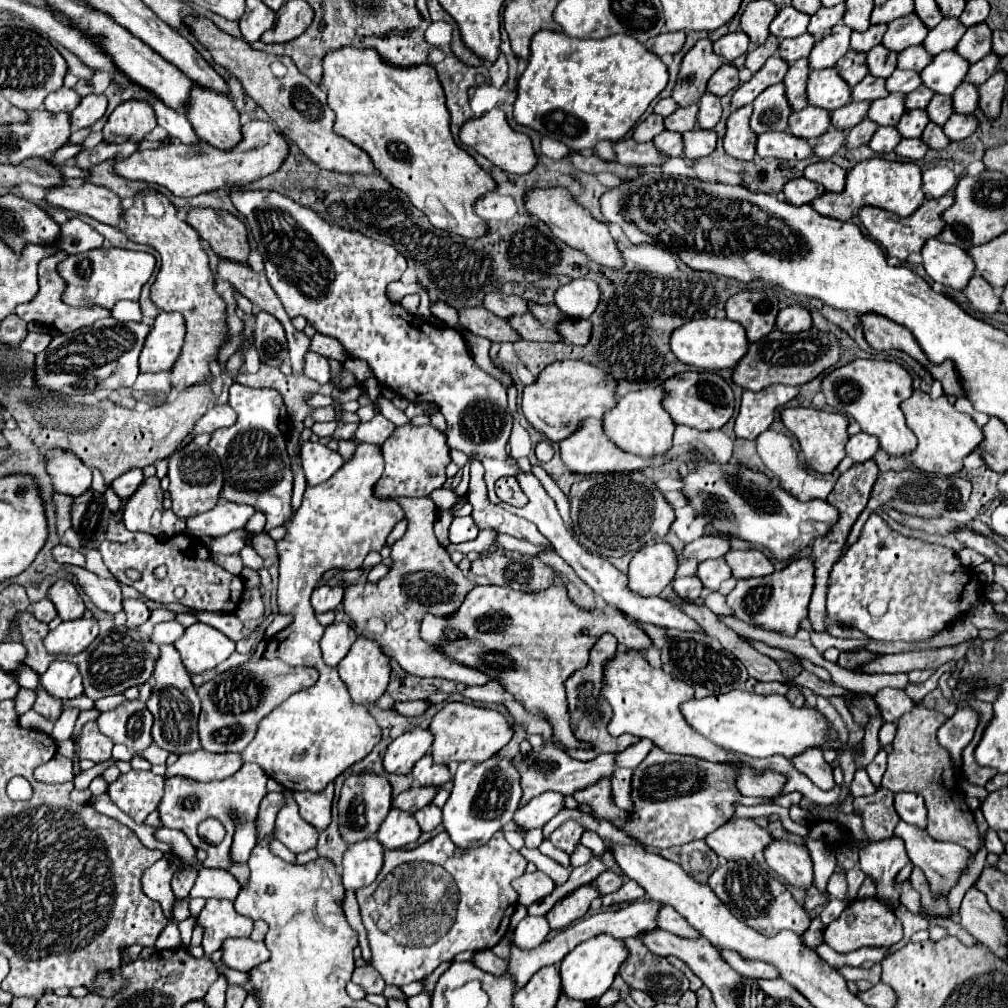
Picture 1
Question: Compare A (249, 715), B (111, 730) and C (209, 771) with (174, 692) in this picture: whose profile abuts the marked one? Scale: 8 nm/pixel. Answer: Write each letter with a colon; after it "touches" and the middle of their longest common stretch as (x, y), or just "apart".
A: touches (198, 718)
B: touches (153, 721)
C: touches (189, 752)

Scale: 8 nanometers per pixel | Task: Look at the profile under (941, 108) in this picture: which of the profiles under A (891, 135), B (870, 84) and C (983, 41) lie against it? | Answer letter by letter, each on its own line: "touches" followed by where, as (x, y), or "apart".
A: apart
B: apart
C: apart

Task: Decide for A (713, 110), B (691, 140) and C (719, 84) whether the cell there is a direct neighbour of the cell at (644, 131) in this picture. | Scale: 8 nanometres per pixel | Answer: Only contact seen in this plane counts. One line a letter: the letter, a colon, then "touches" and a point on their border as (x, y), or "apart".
A: apart
B: apart
C: apart

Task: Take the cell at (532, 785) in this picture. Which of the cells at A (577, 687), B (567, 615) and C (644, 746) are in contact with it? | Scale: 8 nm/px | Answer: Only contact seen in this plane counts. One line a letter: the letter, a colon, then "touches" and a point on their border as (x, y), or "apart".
A: touches (593, 757)
B: touches (559, 747)
C: touches (615, 760)

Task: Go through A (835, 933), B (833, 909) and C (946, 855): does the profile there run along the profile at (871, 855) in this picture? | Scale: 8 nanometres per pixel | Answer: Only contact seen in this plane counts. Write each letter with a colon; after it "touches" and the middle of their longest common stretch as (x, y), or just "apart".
A: touches (884, 902)
B: apart
C: touches (904, 845)

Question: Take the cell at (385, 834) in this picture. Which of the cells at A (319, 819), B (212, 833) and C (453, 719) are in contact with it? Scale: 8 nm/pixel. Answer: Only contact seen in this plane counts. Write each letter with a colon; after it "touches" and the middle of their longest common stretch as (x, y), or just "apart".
A: apart
B: apart
C: apart

